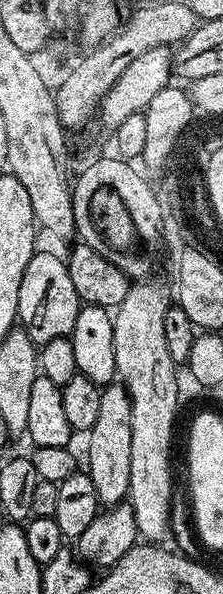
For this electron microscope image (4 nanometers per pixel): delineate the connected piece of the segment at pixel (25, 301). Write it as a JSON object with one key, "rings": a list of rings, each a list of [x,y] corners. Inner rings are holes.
{"rings":[[[36,251],[29,258],[29,266],[25,266],[25,278],[21,278],[17,320],[22,331],[27,332],[37,346],[53,342],[53,338],[70,336],[80,307],[81,301],[77,289],[73,287],[73,278],[69,278],[66,259],[51,252]]]}

